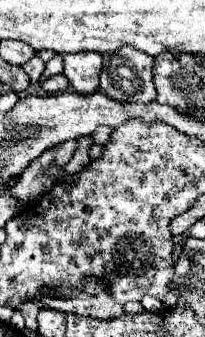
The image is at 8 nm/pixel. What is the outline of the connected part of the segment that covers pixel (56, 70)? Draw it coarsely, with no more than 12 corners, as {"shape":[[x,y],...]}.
{"shape":[[53,57],[47,63],[39,81],[63,73],[63,57]]}

